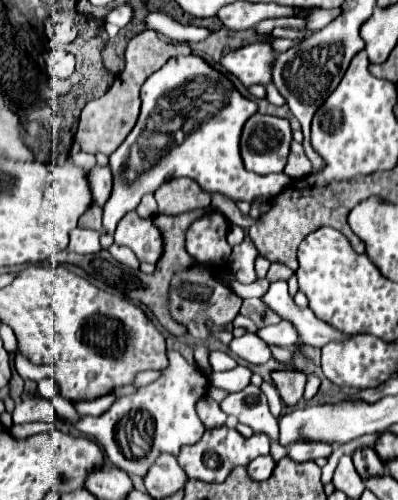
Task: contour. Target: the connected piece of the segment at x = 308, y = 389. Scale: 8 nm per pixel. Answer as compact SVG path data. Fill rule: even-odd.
M309 374L307 376L307 386L305 386L305 396L303 396L303 406L309 404L309 400L317 394L319 390L319 378L315 374Z

